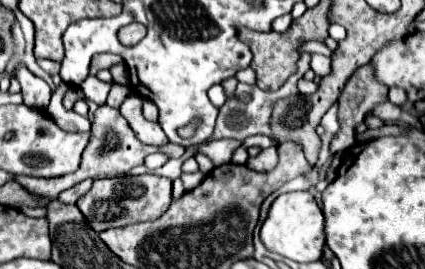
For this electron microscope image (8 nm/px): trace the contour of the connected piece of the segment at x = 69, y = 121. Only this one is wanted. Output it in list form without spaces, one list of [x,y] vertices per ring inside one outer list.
[[[62,81],[58,88],[52,94],[52,100],[50,100],[50,106],[48,106],[48,114],[54,116],[54,122],[62,128],[62,130],[68,130],[68,132],[84,132],[84,130],[90,130],[90,120],[86,116],[80,116],[72,110],[66,110],[62,106],[62,99],[66,91],[70,88],[69,84]]]

